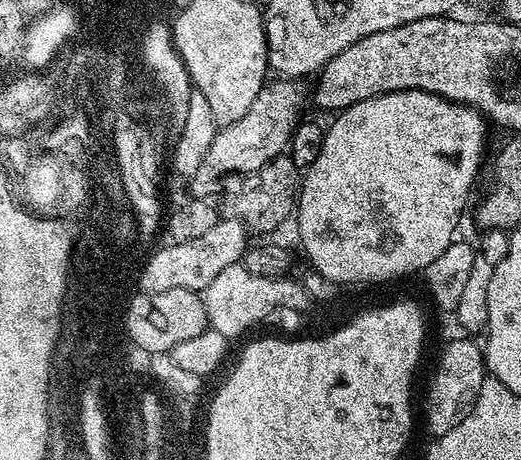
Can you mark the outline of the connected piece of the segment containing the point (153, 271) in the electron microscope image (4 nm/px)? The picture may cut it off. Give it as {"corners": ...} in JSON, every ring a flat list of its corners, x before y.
{"corners":[[221,218,217,226,213,226,213,230,208,230,202,238,193,238,193,242,181,242,180,244,167,242,164,248,156,247,147,257,143,271,139,273,138,287,143,292,161,292,167,287,171,290,193,290,202,293,203,289,209,286,209,282,213,282,213,278,217,278,217,274,225,270,225,266,233,266,242,261,249,247,247,234,249,235,249,228,240,219]]}

